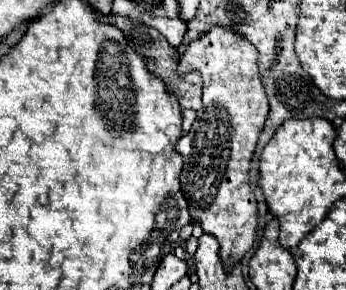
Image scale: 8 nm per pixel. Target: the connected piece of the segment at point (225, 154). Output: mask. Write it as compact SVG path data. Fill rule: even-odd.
M213 27L209 35L201 35L195 39L187 51L183 53L177 73L189 73L189 71L199 71L201 75L201 89L203 89L203 109L197 111L197 121L193 123L191 131L183 135L175 151L183 157L183 173L181 173L181 191L185 191L185 199L189 201L189 215L191 223L199 223L203 233L209 233L217 237L221 249L219 257L223 261L225 271L229 273L235 263L241 261L241 257L253 247L255 243L255 229L257 229L257 203L253 197L253 191L247 181L247 173L251 167L251 157L257 145L257 139L263 131L267 113L269 113L269 103L265 97L265 91L261 87L259 79L259 69L257 69L257 49L247 43L241 35L225 29L225 27Z

